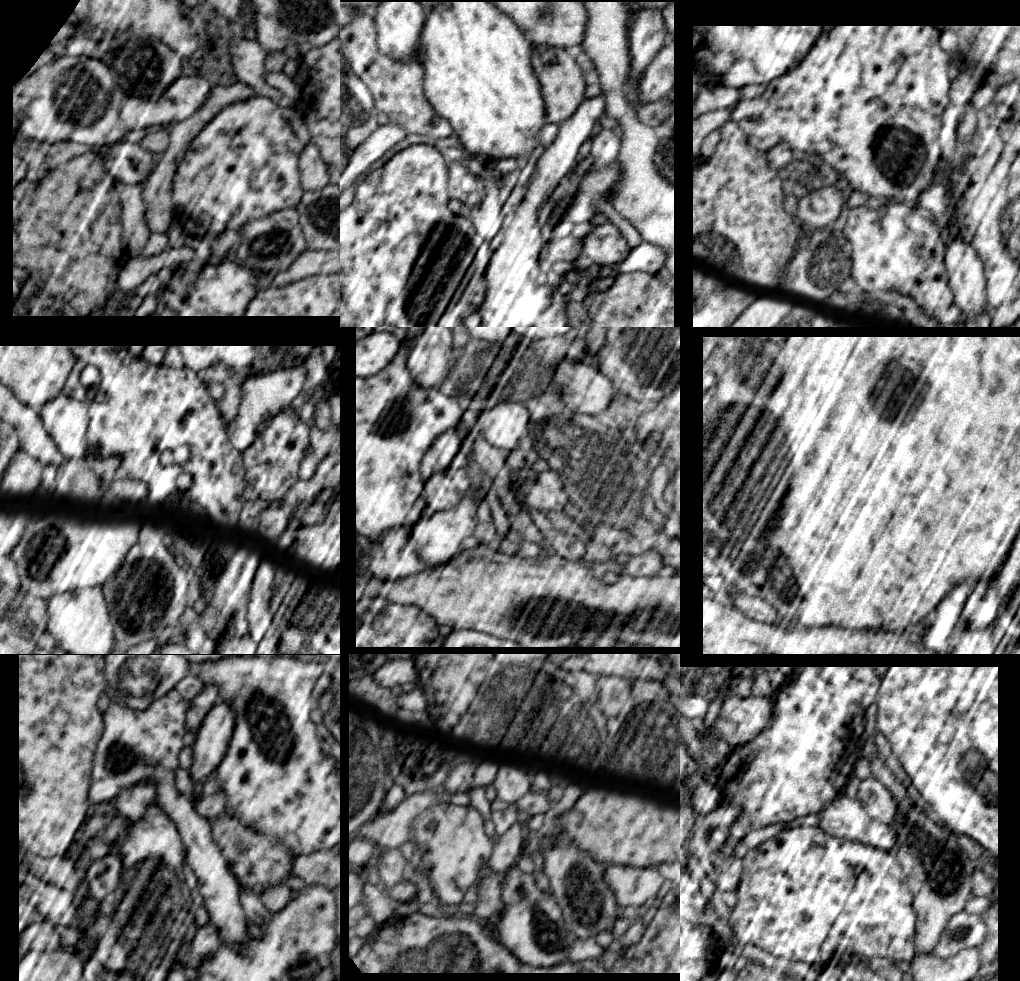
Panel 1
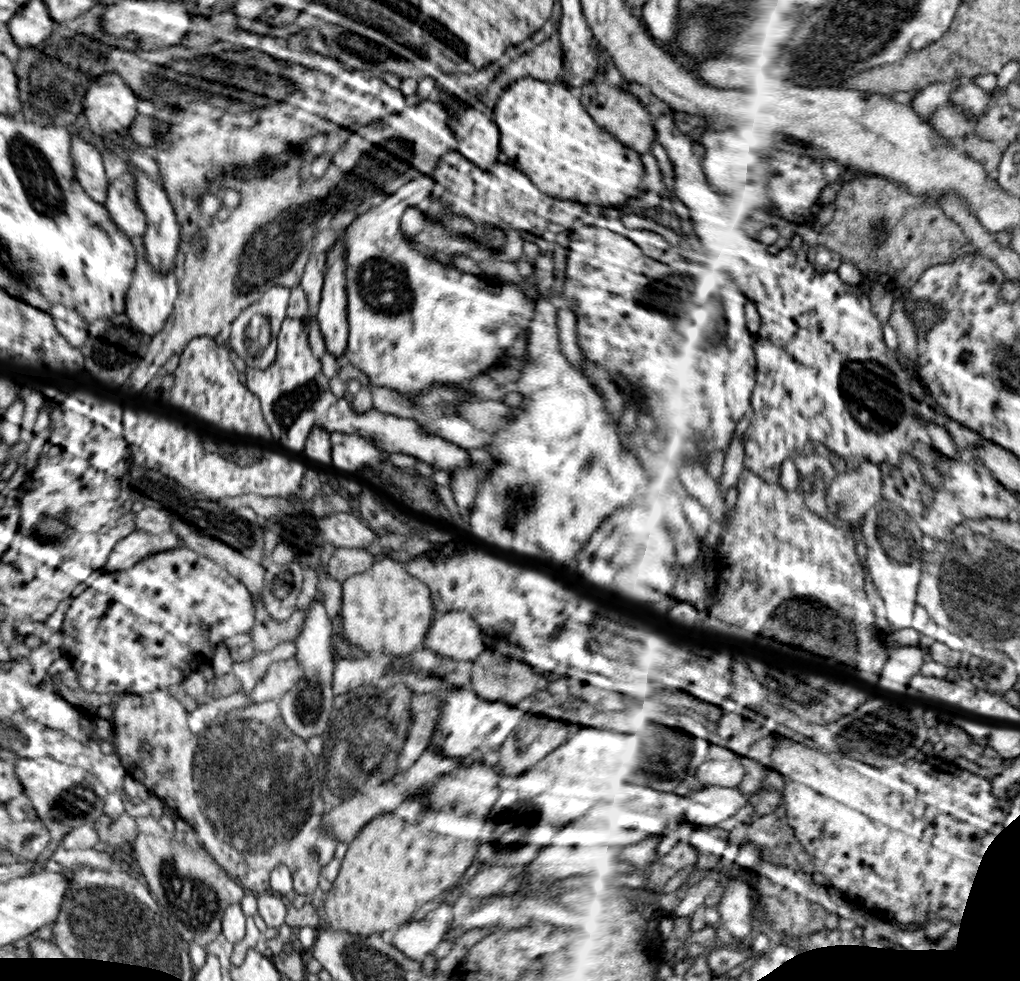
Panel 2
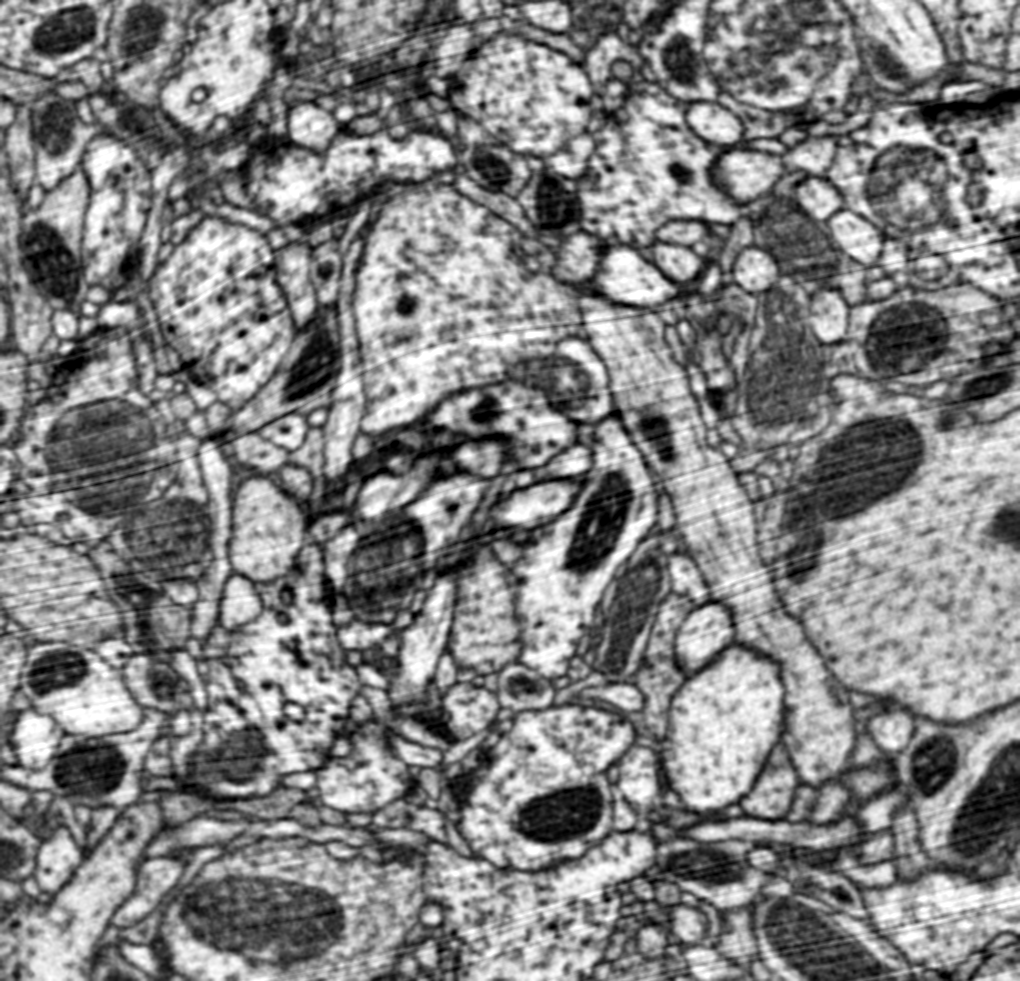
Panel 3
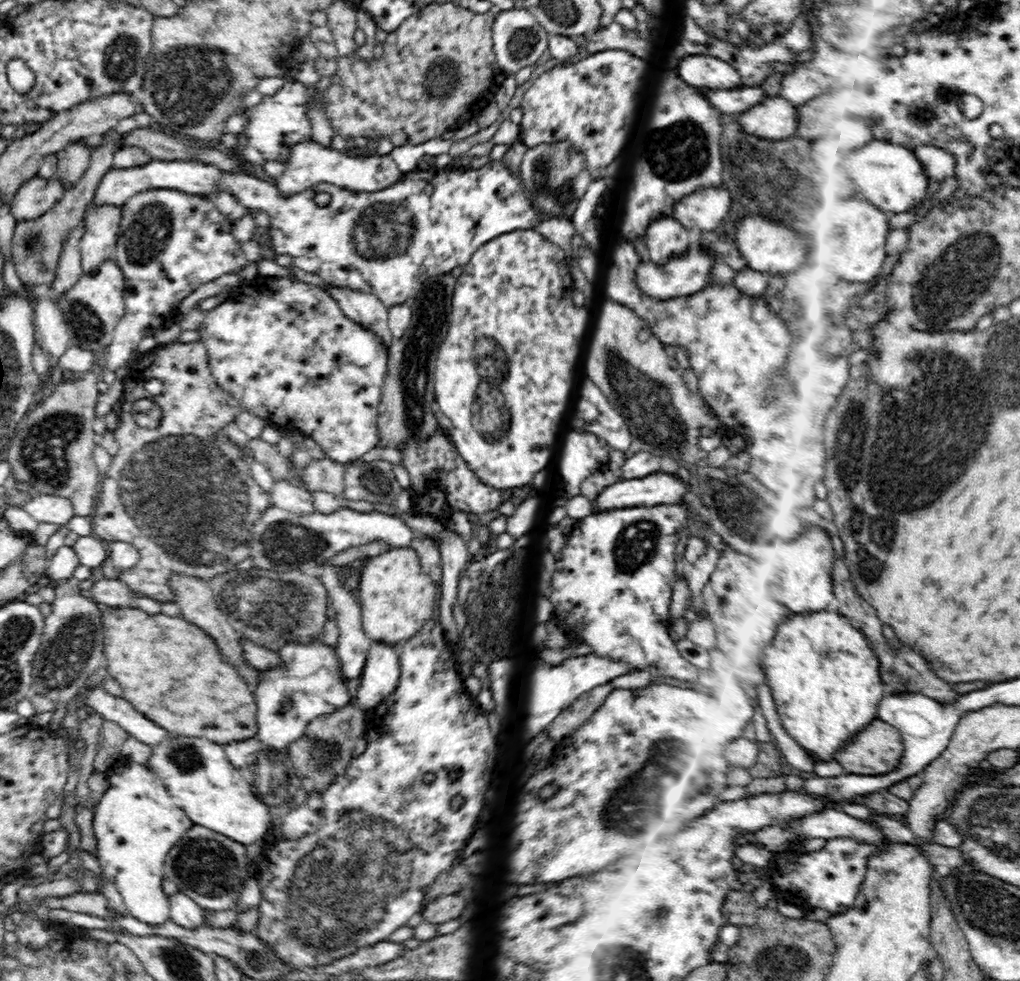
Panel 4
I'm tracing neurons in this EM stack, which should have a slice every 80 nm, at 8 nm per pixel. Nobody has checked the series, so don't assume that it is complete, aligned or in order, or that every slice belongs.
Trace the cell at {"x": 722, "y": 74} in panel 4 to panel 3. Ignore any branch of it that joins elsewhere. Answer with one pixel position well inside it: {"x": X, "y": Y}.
{"x": 712, "y": 123}

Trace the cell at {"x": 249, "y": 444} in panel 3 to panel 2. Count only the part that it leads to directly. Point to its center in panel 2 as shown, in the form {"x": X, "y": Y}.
{"x": 266, "y": 632}

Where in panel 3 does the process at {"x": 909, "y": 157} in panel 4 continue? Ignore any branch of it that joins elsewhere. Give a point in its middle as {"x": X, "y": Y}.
{"x": 858, "y": 238}

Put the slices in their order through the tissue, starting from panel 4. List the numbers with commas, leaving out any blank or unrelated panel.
4, 2, 1, 3

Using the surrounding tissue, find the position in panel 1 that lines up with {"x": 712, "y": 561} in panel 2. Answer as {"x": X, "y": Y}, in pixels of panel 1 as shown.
{"x": 322, "y": 492}

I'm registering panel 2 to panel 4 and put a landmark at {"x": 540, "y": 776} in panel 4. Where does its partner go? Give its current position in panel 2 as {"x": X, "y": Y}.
{"x": 660, "y": 420}

